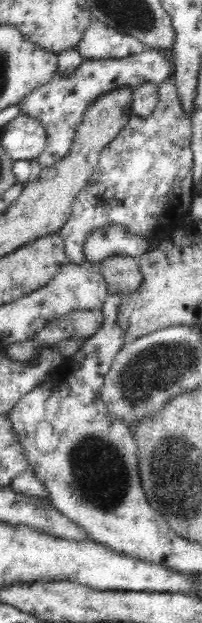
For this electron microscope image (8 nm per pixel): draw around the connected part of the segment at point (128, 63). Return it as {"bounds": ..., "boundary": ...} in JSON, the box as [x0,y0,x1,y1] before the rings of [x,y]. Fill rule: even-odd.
{"bounds":[20,49,175,168],"boundary":[[[145,49],[142,53],[134,56],[123,57],[120,59],[107,60],[92,60],[83,58],[81,64],[67,76],[60,76],[58,71],[38,89],[34,89],[30,95],[25,96],[24,100],[20,102],[20,112],[23,115],[38,119],[45,128],[47,134],[46,147],[42,154],[37,158],[41,168],[48,168],[58,164],[64,157],[68,156],[70,147],[72,147],[72,139],[75,137],[76,129],[83,121],[84,113],[92,106],[94,102],[98,101],[102,95],[113,91],[114,89],[123,89],[124,85],[128,88],[138,88],[143,83],[161,84],[166,78],[172,77],[175,69],[175,58],[171,53],[162,50]]]}

